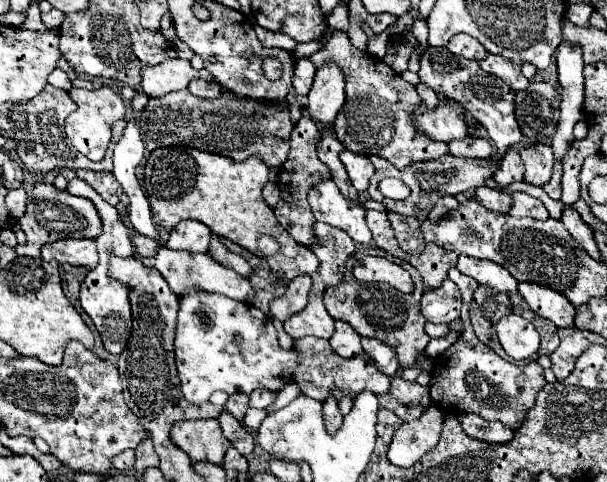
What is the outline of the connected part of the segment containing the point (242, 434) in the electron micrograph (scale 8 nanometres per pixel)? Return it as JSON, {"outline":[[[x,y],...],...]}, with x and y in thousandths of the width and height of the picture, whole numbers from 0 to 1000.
{"outline":[[[367,853],[361,861],[361,878],[364,878],[367,902],[384,919],[384,927],[397,944],[410,944],[417,936],[417,907],[410,902],[410,894],[377,853]]]}

